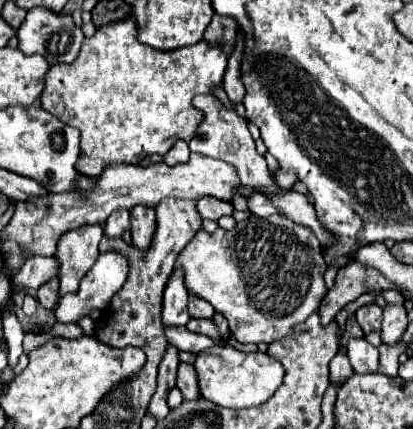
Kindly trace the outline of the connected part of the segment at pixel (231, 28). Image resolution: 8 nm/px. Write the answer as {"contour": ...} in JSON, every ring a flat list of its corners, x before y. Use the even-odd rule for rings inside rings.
{"contour":[[213,16,213,20,209,22,207,30,205,30,205,36,203,40,207,40,209,44,215,44,215,46,223,46,227,58,231,56,233,48,235,48,235,36,237,36,237,22,233,18,227,18,227,16]]}

